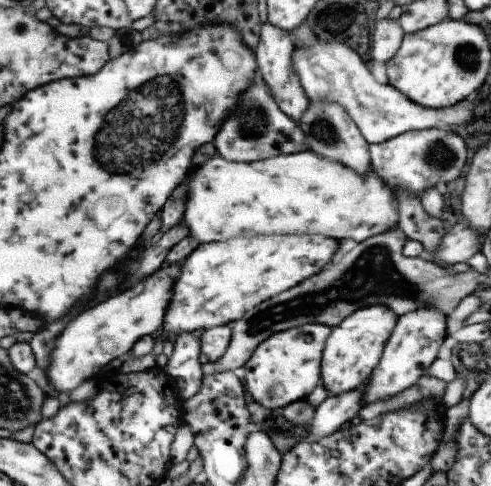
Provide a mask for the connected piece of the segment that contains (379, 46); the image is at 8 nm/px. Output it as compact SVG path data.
M385 18L376 21L370 43L371 56L374 62L385 66L385 62L397 54L404 32L398 20Z

